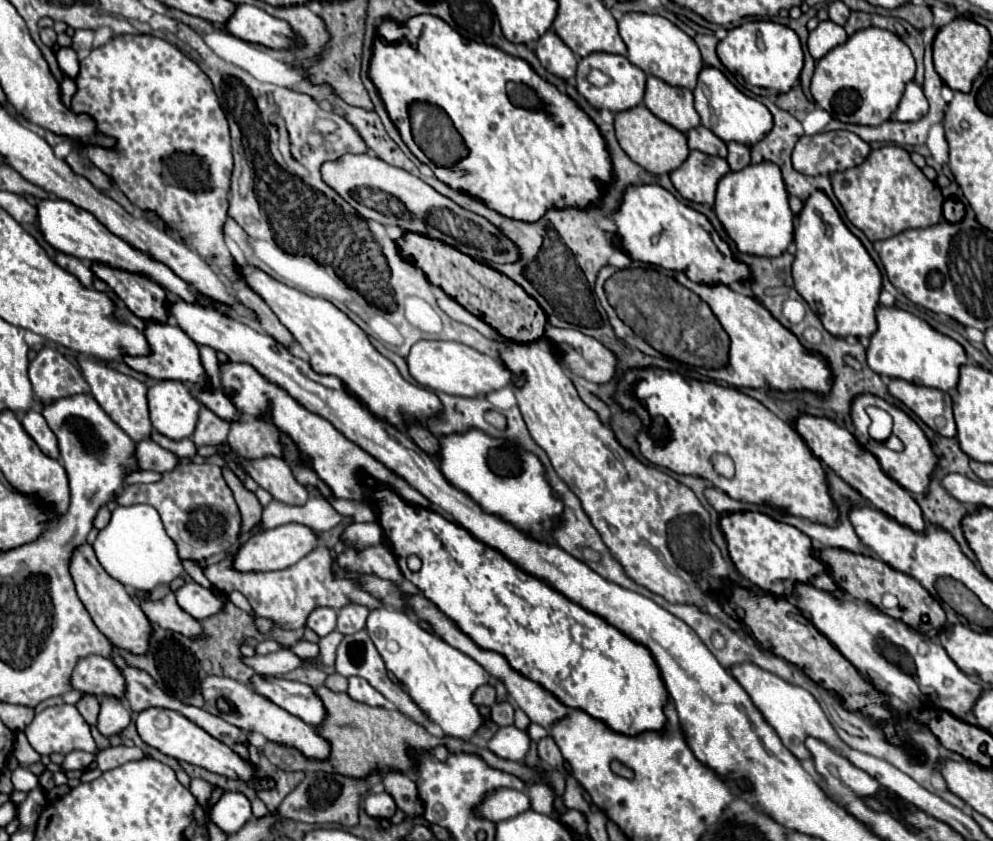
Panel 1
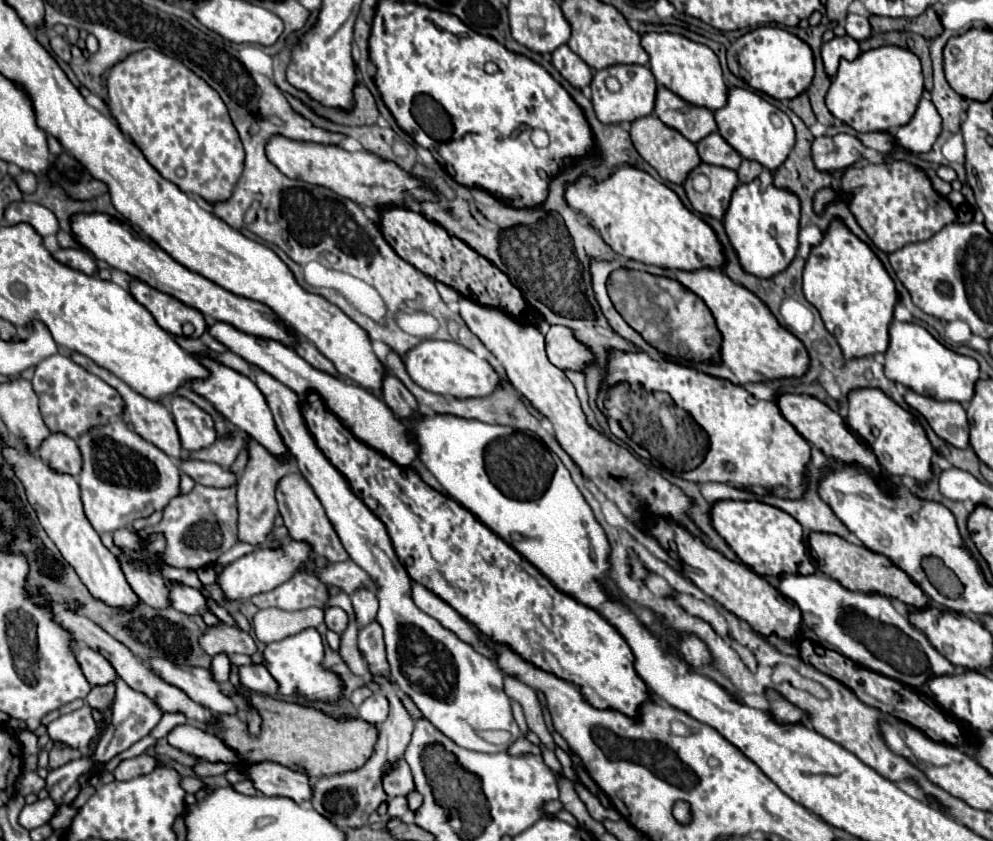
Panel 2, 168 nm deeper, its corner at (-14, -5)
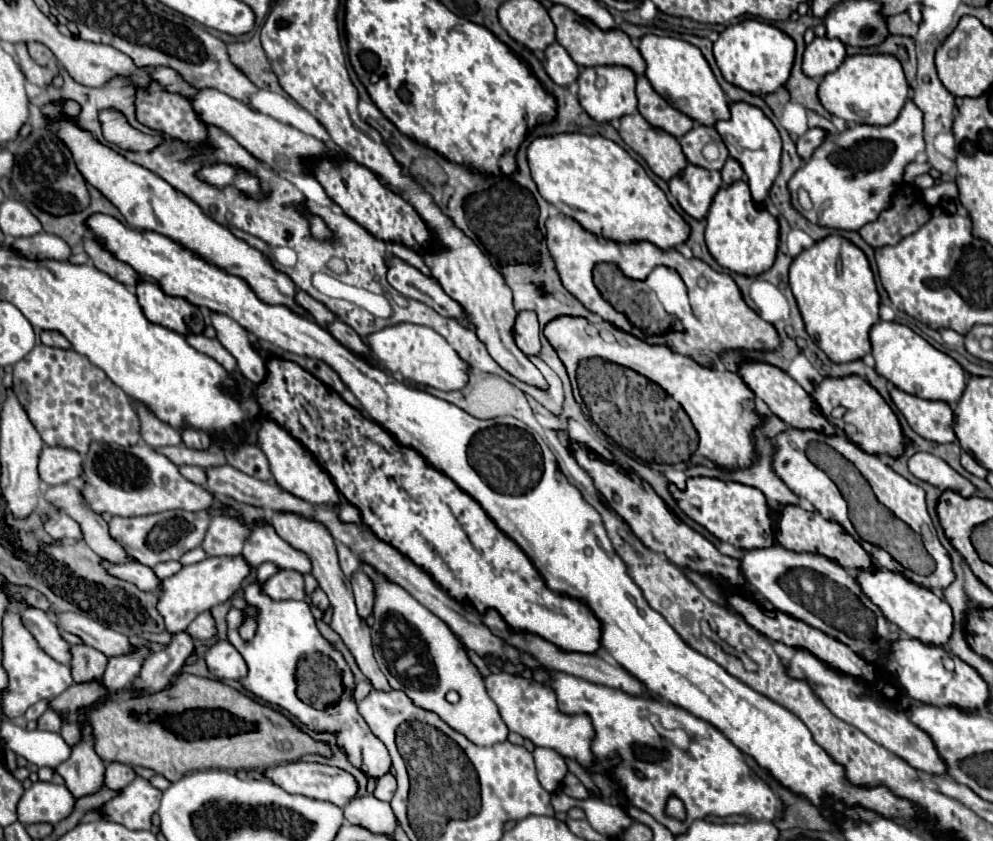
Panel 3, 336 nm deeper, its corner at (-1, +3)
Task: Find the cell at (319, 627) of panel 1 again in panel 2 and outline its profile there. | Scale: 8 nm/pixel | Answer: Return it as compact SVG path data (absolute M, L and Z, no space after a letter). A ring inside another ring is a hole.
M327 608L325 624L327 624L329 630L333 630L337 634L343 634L343 630L347 628L347 622L349 622L349 618L347 618L345 610L341 610L341 608Z

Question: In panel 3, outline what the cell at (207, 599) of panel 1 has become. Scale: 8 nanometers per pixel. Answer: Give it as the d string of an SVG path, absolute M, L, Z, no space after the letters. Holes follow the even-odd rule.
M102 560L102 566L110 576L114 576L118 580L126 580L142 590L154 592L154 588L158 588L158 576L152 572L152 568L138 564L136 560L128 562L128 564L112 564L108 560Z

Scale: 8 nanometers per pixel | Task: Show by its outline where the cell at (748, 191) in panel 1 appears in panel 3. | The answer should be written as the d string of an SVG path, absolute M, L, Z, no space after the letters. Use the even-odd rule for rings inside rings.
M744 180L730 188L720 188L712 200L706 216L706 246L714 260L730 272L756 278L766 272L776 258L778 248L778 222L768 210L760 210L750 196Z

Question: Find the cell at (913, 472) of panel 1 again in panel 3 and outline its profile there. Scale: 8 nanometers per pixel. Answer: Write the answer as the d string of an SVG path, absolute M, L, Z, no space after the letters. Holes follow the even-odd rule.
M844 376L844 378L824 378L820 384L814 386L812 390L812 400L820 406L822 414L838 428L844 430L844 434L858 444L862 450L870 454L890 454L890 456L900 456L902 454L902 428L892 412L892 408L884 402L882 396L860 376ZM836 406L842 406L844 418L834 420L830 414Z

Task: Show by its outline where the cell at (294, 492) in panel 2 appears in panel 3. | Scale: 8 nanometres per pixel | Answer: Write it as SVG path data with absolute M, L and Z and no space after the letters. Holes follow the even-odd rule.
M274 516L272 518L272 526L274 526L276 534L282 540L286 540L290 546L294 546L296 550L304 552L310 558L310 562L312 562L312 572L310 574L318 580L318 586L328 594L330 604L334 606L334 614L332 614L330 626L342 636L346 646L352 650L360 670L368 676L368 680L372 682L374 688L390 688L386 676L382 676L382 672L380 672L380 668L378 668L378 664L374 660L372 642L370 642L370 626L356 612L350 580L340 570L338 554L336 554L336 548L334 548L334 538L330 536L330 532L326 532L326 528L322 528L322 524L314 524L310 520L302 520L302 516Z

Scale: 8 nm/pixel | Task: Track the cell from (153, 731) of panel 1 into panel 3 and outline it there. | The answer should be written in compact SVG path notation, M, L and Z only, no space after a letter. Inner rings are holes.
M308 762L278 764L278 766L268 768L266 776L290 794L302 794L302 796L308 796L308 798L326 800L326 802L332 802L340 808L346 806L350 800L354 800L356 792L358 792L358 782L352 774L348 774L340 768L334 768L334 766L326 766L326 764L308 764Z

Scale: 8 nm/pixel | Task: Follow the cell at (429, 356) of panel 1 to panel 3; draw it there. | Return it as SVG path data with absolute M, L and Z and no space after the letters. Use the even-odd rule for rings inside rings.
M400 322L400 324L386 326L370 334L368 346L370 346L373 358L376 358L378 362L384 362L386 368L390 368L392 372L400 372L404 380L412 380L412 382L432 386L438 390L462 388L462 384L466 384L468 364L432 328L410 324L410 322Z

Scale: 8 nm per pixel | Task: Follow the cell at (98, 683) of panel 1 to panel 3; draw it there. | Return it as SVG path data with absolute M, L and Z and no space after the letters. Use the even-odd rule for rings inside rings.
M26 606L20 610L20 618L22 618L22 624L36 638L38 646L48 656L52 656L62 664L70 664L70 644L62 640L60 630L54 628L54 620L50 620L50 616L44 610Z

